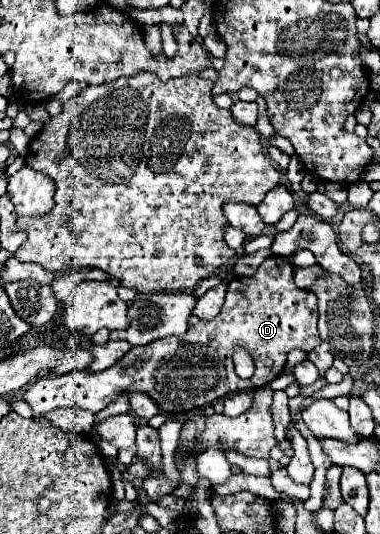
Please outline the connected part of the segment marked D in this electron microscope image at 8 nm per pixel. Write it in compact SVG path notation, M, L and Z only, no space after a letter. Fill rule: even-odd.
M271 255L269 259L265 259L259 265L259 269L253 277L235 277L227 285L225 303L223 303L219 317L209 319L209 321L199 319L199 317L191 317L189 331L183 337L165 337L165 339L157 339L157 341L143 345L143 347L133 347L123 357L123 361L117 361L111 369L105 369L101 373L79 371L79 373L67 373L67 375L59 375L59 377L47 375L43 379L37 379L37 383L29 385L27 391L23 393L23 399L33 409L33 419L43 419L49 411L67 409L67 407L79 407L79 409L87 409L91 413L97 413L97 411L105 409L109 401L113 401L117 395L121 395L125 391L145 391L145 393L149 393L151 399L155 399L155 403L163 411L183 413L183 411L191 411L195 407L209 405L229 393L235 393L237 389L247 391L247 389L255 389L259 385L269 385L273 379L277 379L283 373L285 361L287 361L287 355L291 349L299 347L303 351L311 351L321 343L319 331L317 331L317 297L309 289L299 289L293 283L293 273L295 273L295 267L291 265L291 261L287 257ZM235 347L241 347L247 353L251 353L253 363L255 363L255 373L251 379L237 377L237 373L233 369Z

